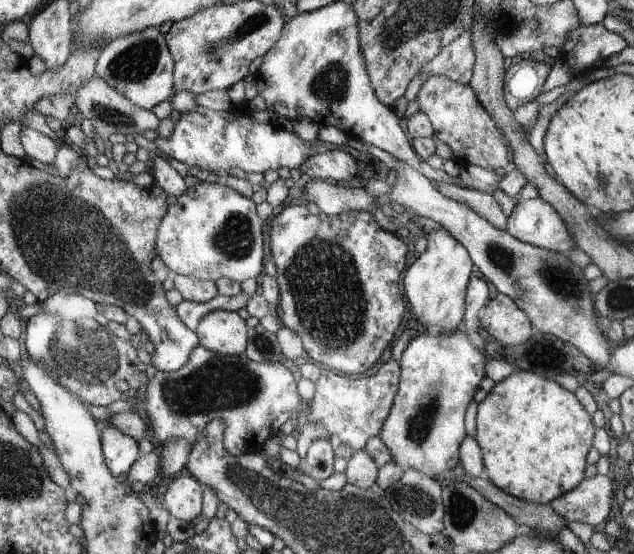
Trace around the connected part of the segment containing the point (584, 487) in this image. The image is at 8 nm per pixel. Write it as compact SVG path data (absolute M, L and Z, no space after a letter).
M598 474L585 478L578 487L552 500L552 510L566 522L586 522L598 526L608 520L614 502L614 484Z

